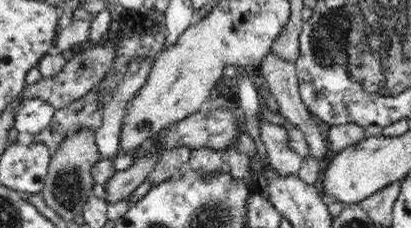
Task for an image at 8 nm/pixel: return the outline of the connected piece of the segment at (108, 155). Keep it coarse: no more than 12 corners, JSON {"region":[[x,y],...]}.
{"region":[[141,59],[139,73],[117,87],[95,131],[103,161],[119,155],[121,125],[135,93],[155,65]]}

